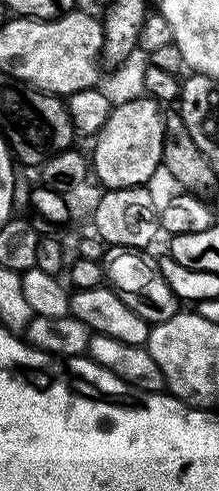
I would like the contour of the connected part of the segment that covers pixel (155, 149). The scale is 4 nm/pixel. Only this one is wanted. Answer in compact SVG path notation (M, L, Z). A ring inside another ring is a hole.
M129 97L126 103L112 108L100 133L92 140L91 175L102 183L102 188L114 191L124 187L140 187L148 184L149 178L162 166L163 145L165 144L165 115L162 104L152 97Z

